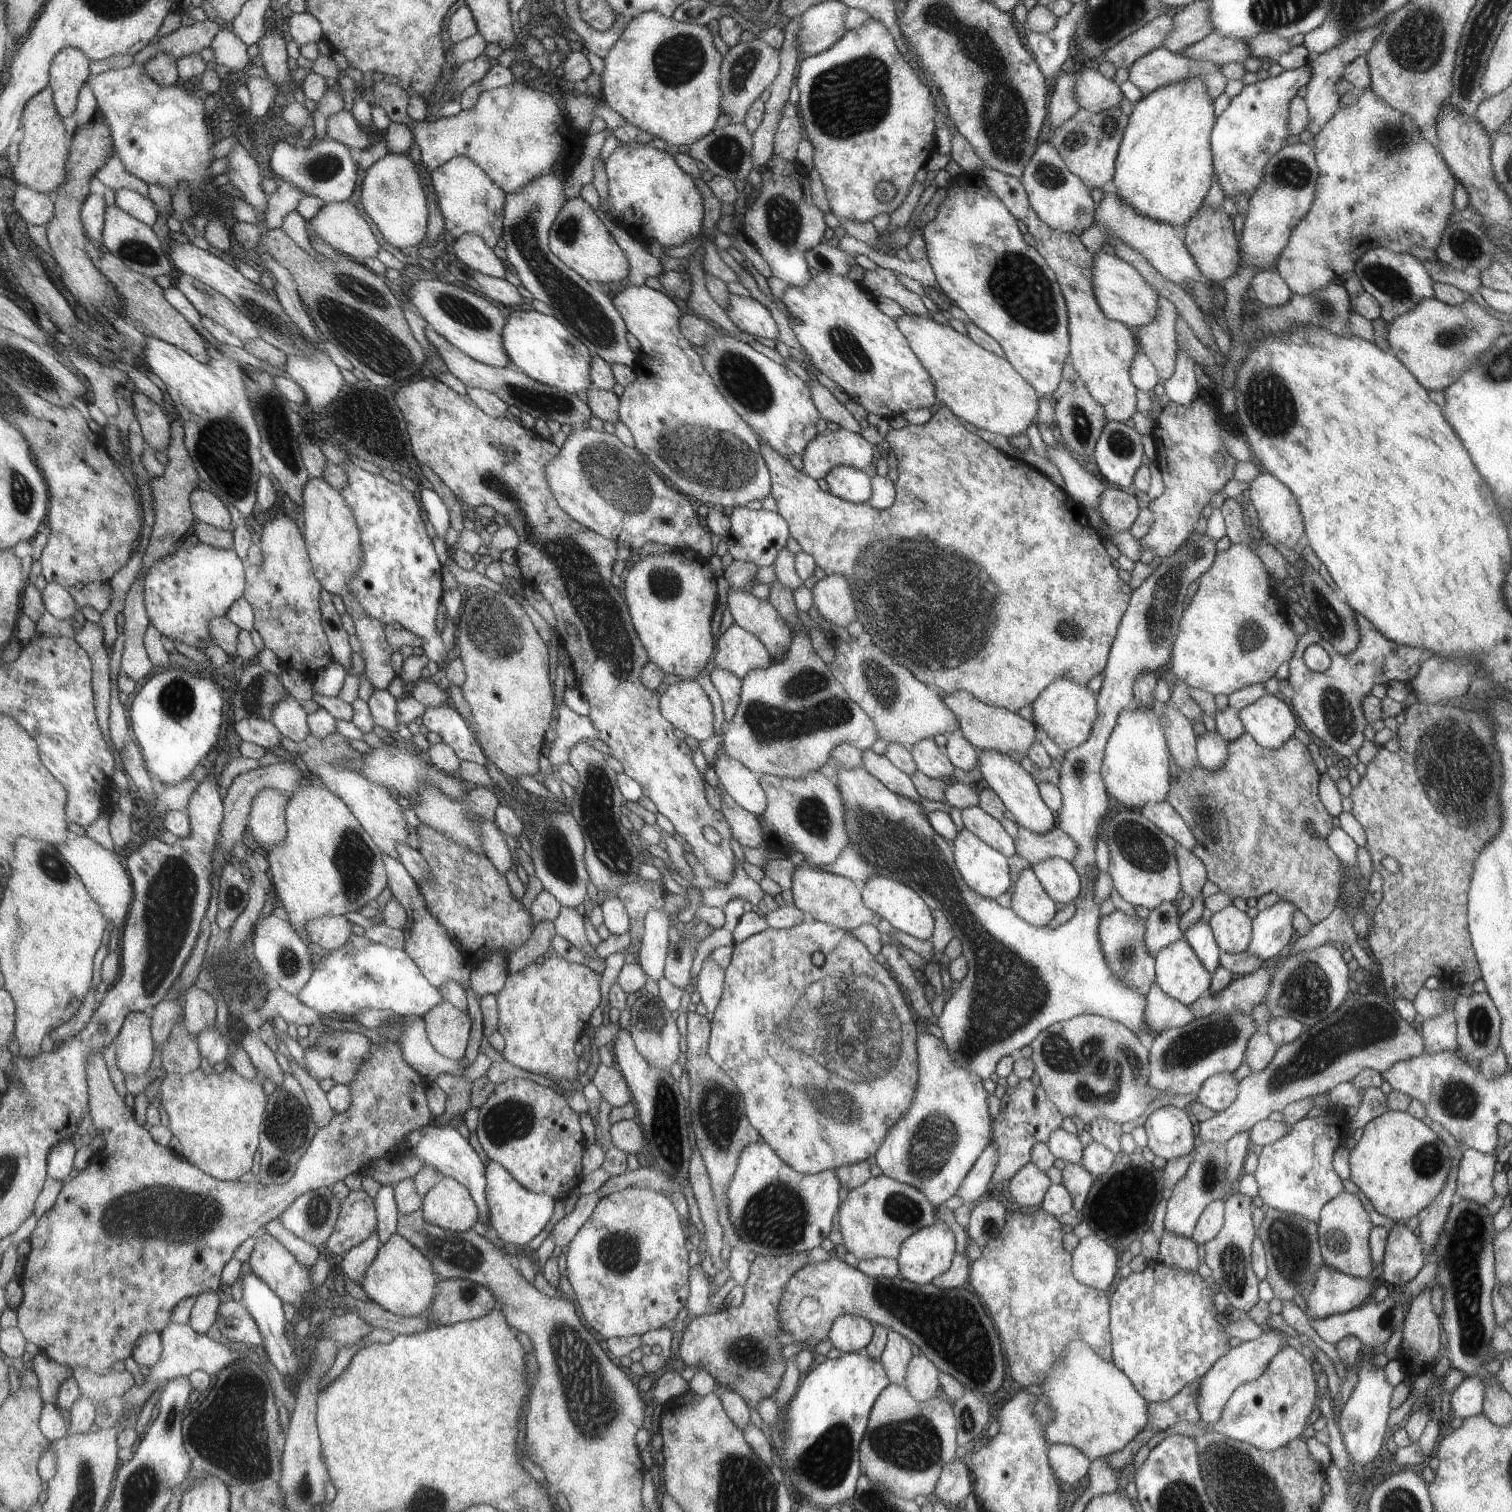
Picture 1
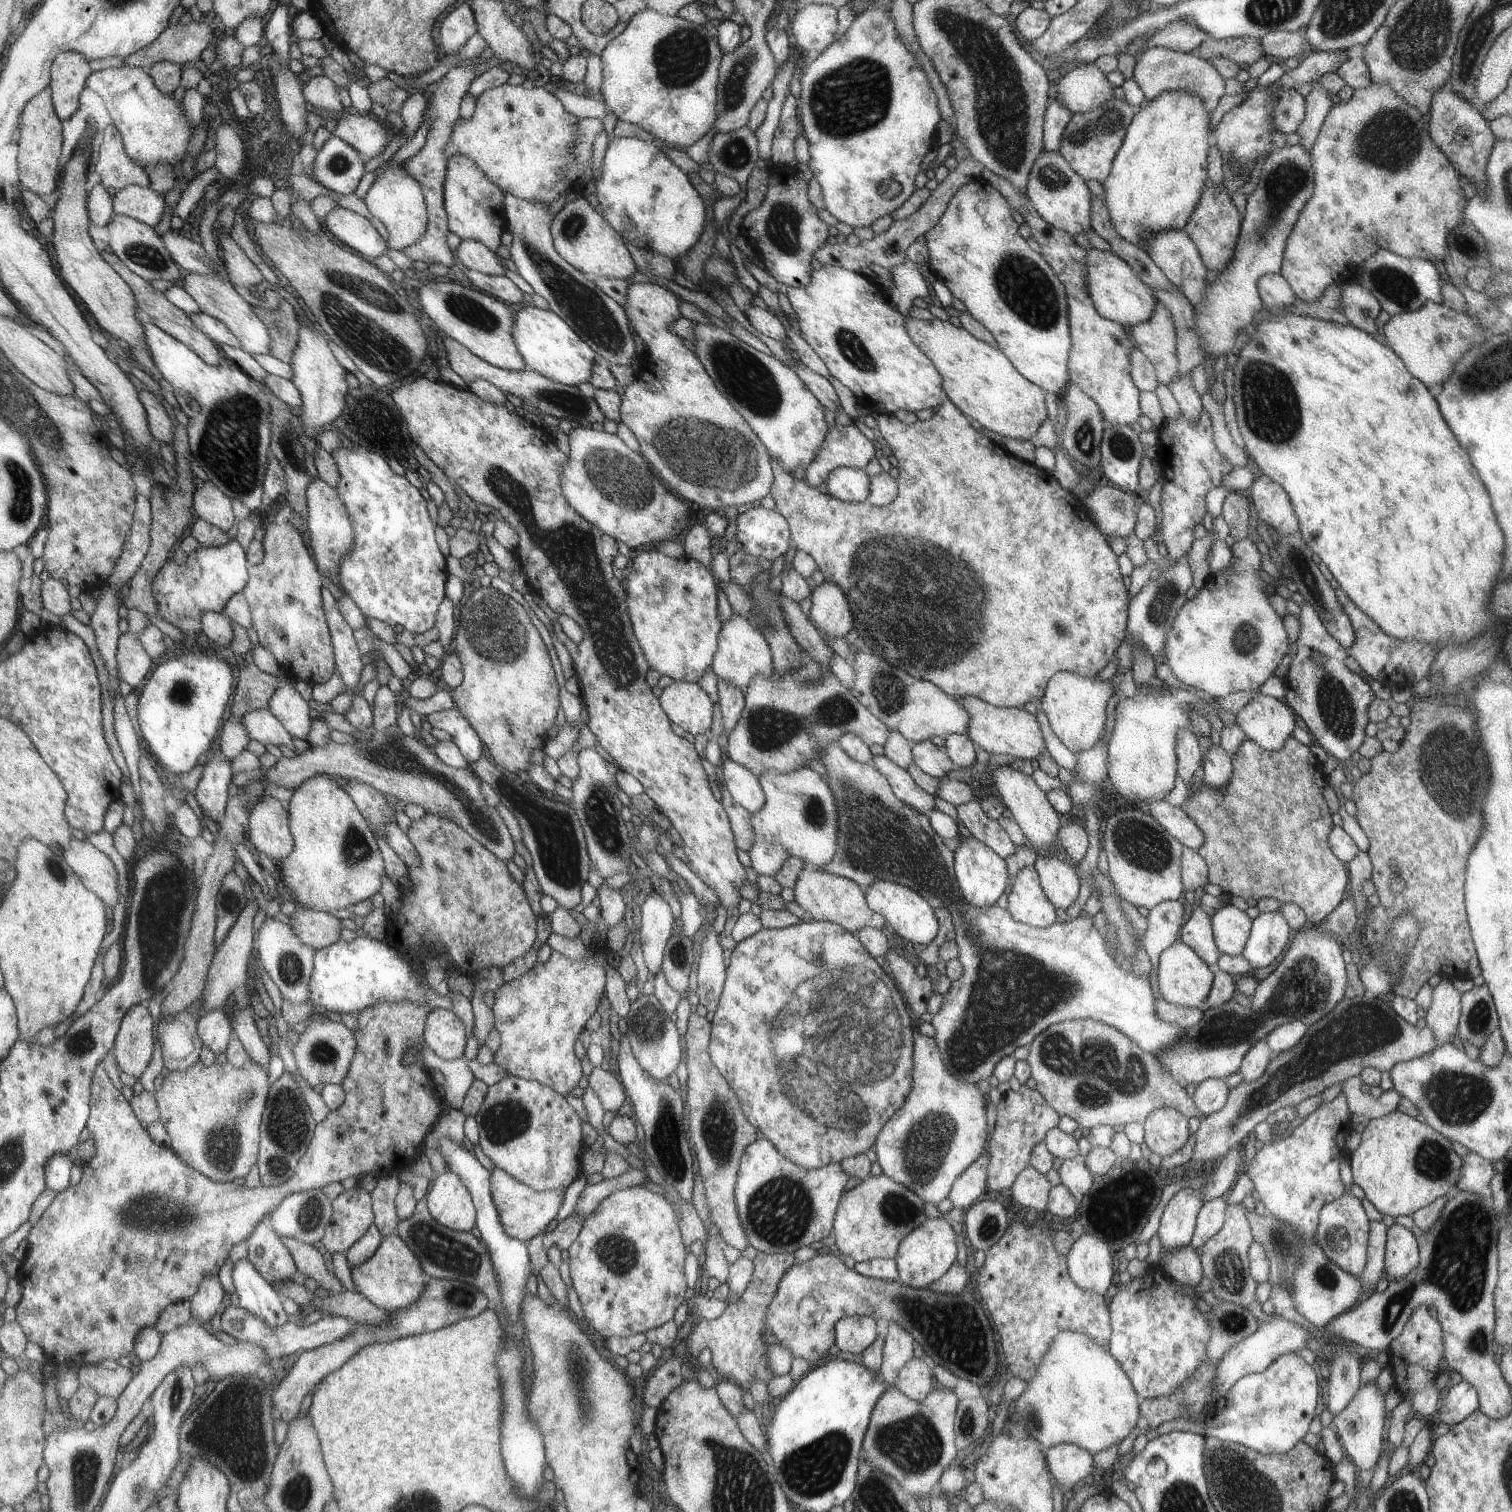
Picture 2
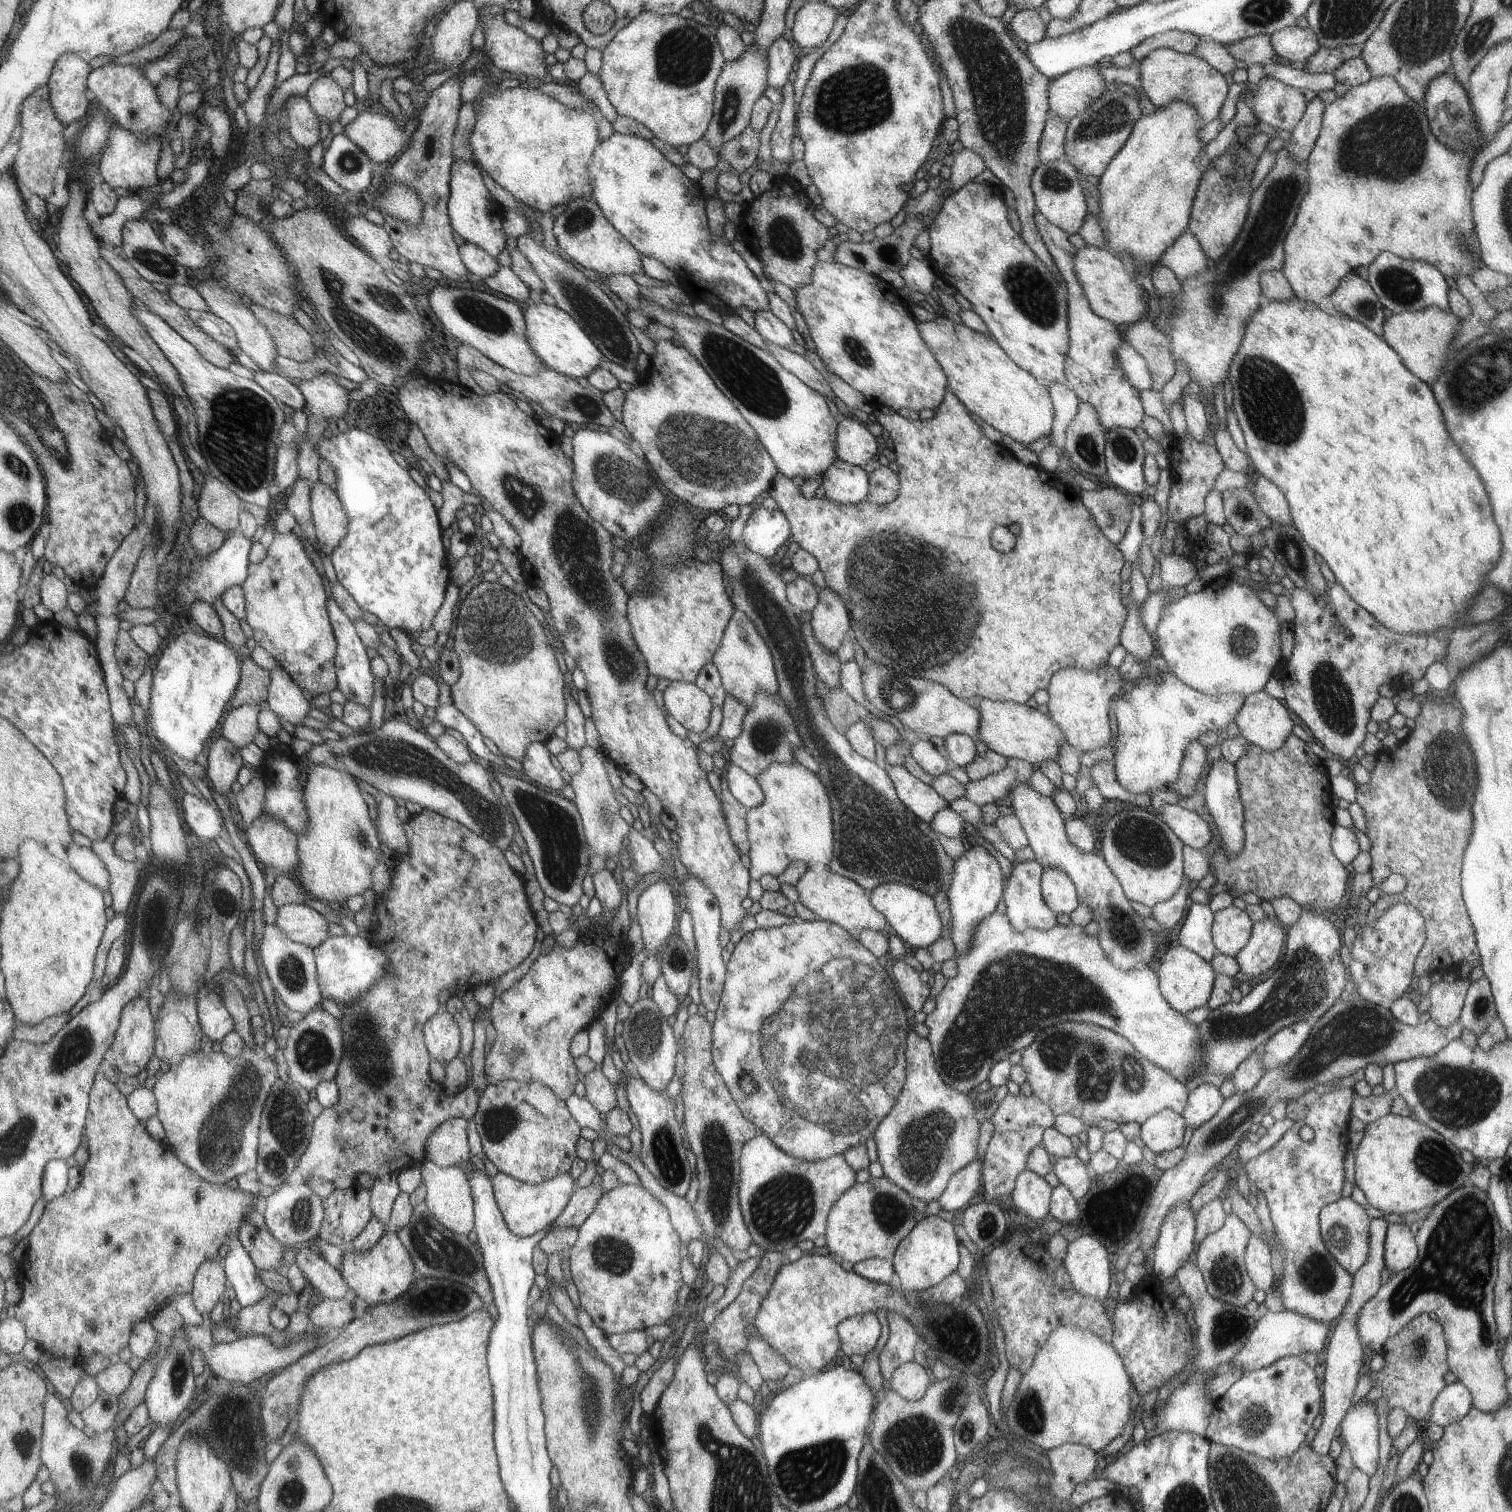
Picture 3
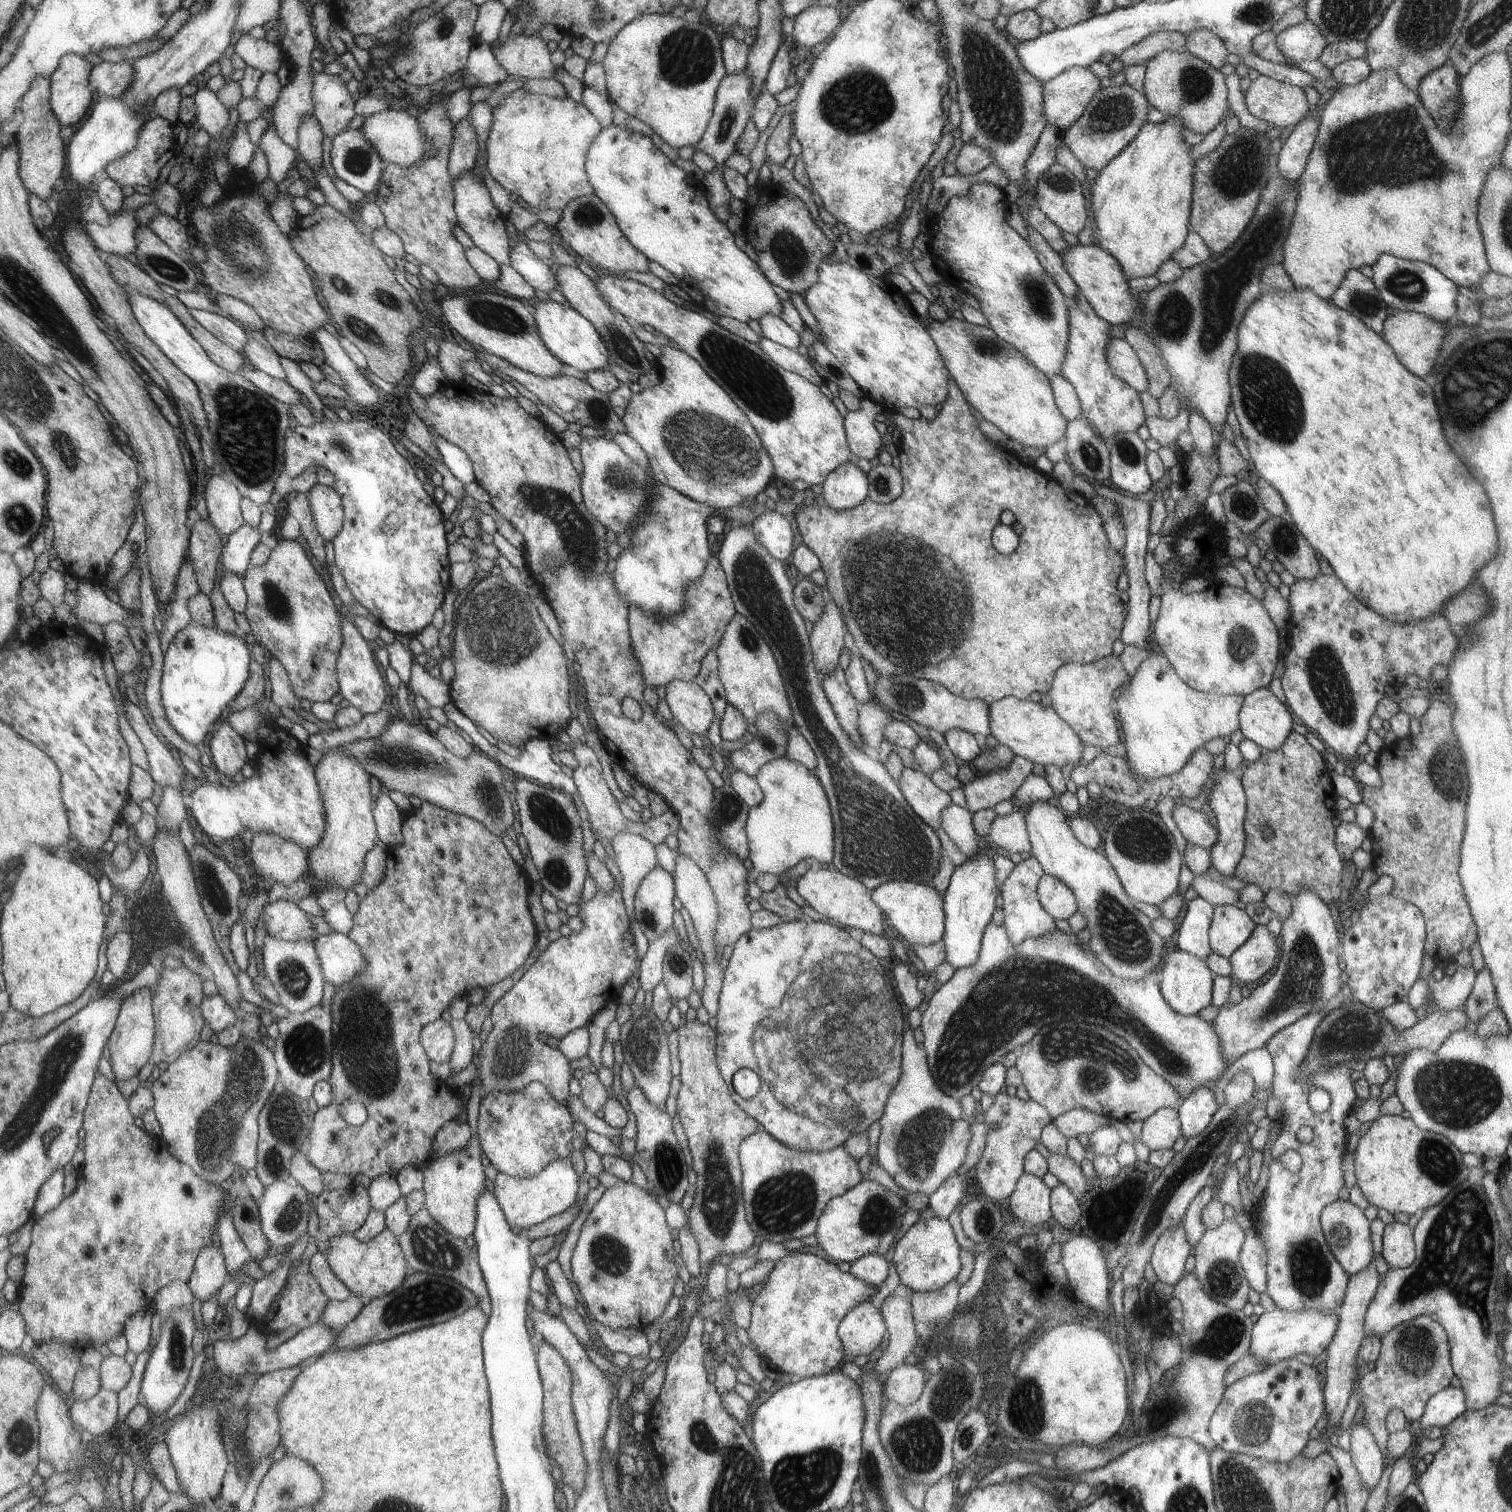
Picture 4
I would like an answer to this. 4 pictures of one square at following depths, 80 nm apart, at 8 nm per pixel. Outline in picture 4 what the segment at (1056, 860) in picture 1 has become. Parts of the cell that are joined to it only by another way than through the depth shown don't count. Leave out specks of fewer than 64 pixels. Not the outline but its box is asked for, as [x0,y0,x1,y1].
[1038,873,1077,919]

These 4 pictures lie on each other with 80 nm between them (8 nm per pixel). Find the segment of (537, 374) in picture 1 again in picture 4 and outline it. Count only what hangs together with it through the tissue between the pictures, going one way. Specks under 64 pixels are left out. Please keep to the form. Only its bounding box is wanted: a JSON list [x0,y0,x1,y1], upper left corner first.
[534,300,611,373]

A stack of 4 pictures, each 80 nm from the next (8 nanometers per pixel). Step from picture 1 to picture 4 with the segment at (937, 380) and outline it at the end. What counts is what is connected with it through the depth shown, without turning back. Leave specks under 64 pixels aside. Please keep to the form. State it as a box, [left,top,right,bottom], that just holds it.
[926,316,1067,452]

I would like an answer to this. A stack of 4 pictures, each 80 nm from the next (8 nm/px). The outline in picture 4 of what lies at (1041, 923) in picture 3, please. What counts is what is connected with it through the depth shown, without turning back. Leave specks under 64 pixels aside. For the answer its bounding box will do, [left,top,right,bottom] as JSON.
[1000,855,1055,945]

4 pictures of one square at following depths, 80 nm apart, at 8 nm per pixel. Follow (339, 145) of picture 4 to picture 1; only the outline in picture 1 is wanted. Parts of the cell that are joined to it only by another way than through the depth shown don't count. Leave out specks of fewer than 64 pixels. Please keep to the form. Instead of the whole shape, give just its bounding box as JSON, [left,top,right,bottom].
[271,137,359,205]

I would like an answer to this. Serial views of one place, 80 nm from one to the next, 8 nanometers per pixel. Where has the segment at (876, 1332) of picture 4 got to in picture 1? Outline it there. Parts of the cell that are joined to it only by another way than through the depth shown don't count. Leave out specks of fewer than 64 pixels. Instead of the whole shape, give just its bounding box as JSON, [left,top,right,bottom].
[827,1314,873,1353]

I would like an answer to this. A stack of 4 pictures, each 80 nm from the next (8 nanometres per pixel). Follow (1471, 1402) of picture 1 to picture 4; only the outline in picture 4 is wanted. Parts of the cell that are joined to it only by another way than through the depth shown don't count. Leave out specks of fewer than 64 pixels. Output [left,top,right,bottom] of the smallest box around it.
[1418,1385,1466,1430]

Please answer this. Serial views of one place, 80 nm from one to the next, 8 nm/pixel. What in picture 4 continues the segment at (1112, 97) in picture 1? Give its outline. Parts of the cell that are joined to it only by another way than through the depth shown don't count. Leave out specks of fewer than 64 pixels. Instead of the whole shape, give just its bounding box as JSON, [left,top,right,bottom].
[1043,67,1099,132]

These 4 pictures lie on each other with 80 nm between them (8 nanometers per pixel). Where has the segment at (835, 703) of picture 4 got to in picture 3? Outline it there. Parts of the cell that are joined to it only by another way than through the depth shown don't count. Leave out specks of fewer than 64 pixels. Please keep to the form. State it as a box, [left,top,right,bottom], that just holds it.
[801,620,840,688]

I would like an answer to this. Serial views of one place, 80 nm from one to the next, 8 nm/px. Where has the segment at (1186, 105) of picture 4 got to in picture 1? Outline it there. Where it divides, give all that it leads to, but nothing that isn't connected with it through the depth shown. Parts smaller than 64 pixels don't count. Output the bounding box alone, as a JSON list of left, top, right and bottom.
[1128,46,1225,100]

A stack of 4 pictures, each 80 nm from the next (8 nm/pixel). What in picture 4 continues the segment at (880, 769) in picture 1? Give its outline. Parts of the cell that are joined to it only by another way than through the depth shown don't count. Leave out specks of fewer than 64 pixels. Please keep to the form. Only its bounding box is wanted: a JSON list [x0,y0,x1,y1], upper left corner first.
[897,767,952,830]

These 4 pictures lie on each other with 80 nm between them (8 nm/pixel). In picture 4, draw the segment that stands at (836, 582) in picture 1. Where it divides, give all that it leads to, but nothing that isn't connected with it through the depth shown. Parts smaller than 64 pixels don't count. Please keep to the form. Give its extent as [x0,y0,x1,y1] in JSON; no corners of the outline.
[810,601,845,678]

